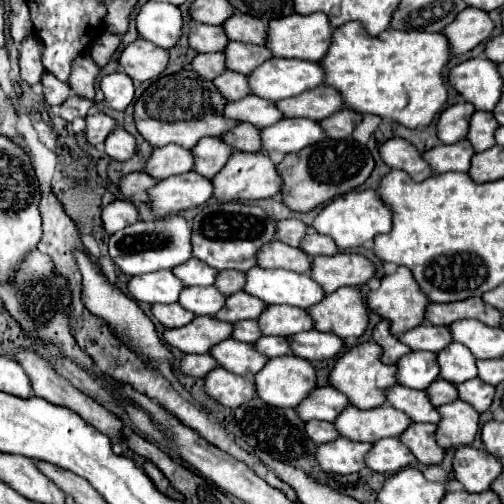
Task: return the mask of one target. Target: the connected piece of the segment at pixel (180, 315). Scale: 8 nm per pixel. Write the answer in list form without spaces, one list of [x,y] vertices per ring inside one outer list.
[[[174,302],[174,304],[154,304],[152,314],[166,328],[180,328],[180,326],[186,326],[194,320],[194,314],[188,312],[186,308],[182,308],[178,302]]]

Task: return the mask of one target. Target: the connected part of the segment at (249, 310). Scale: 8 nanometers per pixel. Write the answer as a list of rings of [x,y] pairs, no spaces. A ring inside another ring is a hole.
[[[236,292],[232,296],[228,296],[228,304],[214,316],[218,320],[224,322],[240,322],[240,320],[256,320],[256,316],[260,316],[266,310],[266,304],[256,298],[250,296],[246,292]]]

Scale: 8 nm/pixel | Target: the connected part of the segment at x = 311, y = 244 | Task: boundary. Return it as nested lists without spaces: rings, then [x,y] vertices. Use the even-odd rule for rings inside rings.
[[[318,232],[308,234],[308,236],[302,240],[300,248],[302,248],[308,256],[318,256],[318,254],[332,256],[332,254],[338,254],[338,252],[340,252],[340,250],[338,250],[338,246],[334,244],[334,240],[332,240],[332,238],[324,236],[324,234],[318,234]]]

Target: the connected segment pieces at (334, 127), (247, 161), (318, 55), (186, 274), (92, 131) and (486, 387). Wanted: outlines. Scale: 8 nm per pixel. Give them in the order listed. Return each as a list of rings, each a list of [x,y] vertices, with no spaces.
[[[342,108],[340,112],[332,114],[330,118],[324,118],[320,124],[324,124],[324,130],[328,132],[330,138],[342,140],[352,136],[354,128],[362,122],[362,114],[356,116],[356,112],[352,112],[350,108]]]
[[[234,150],[228,164],[212,178],[214,196],[218,200],[260,200],[260,198],[274,198],[282,192],[282,178],[276,170],[276,164],[262,152],[238,152]]]
[[[324,12],[310,16],[292,14],[270,20],[266,48],[270,48],[274,56],[320,62],[332,44],[332,32],[334,28]]]
[[[198,258],[188,260],[188,264],[180,264],[180,268],[172,270],[186,286],[212,286],[216,282],[216,268],[208,268],[208,264],[204,264]]]
[[[98,112],[94,116],[86,116],[86,138],[90,144],[94,144],[96,148],[102,148],[104,140],[108,138],[110,132],[114,132],[118,128],[116,120],[110,118],[104,112]]]
[[[472,378],[468,382],[458,384],[458,392],[460,392],[460,400],[472,404],[478,412],[486,412],[494,400],[496,388],[478,378]]]

